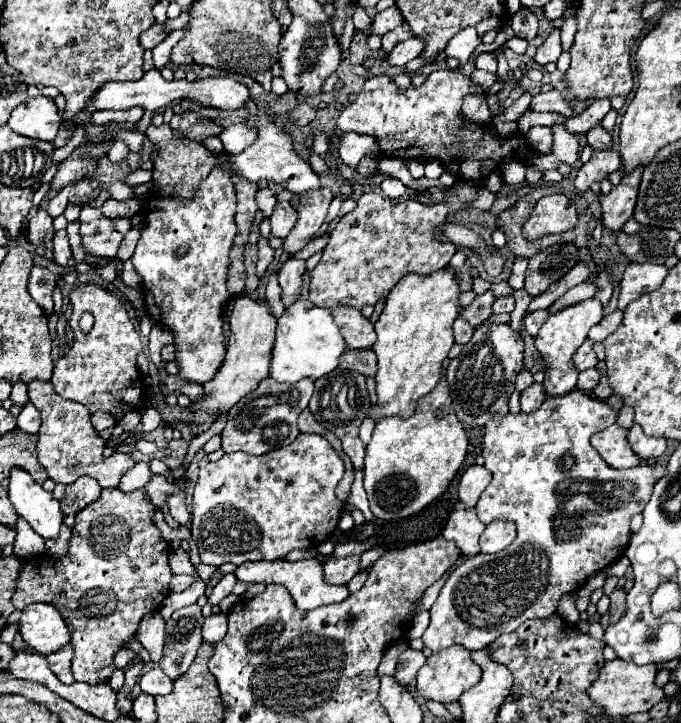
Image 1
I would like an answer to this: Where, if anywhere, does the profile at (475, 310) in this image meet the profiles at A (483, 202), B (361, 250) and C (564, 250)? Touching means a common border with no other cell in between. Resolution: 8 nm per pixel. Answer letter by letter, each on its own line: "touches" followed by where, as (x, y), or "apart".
A: apart
B: apart
C: apart

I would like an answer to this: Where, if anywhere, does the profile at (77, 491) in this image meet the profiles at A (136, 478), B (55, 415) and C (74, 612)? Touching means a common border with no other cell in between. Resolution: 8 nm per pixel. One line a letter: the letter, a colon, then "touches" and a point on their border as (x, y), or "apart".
A: apart
B: touches (87, 476)
C: touches (85, 507)

